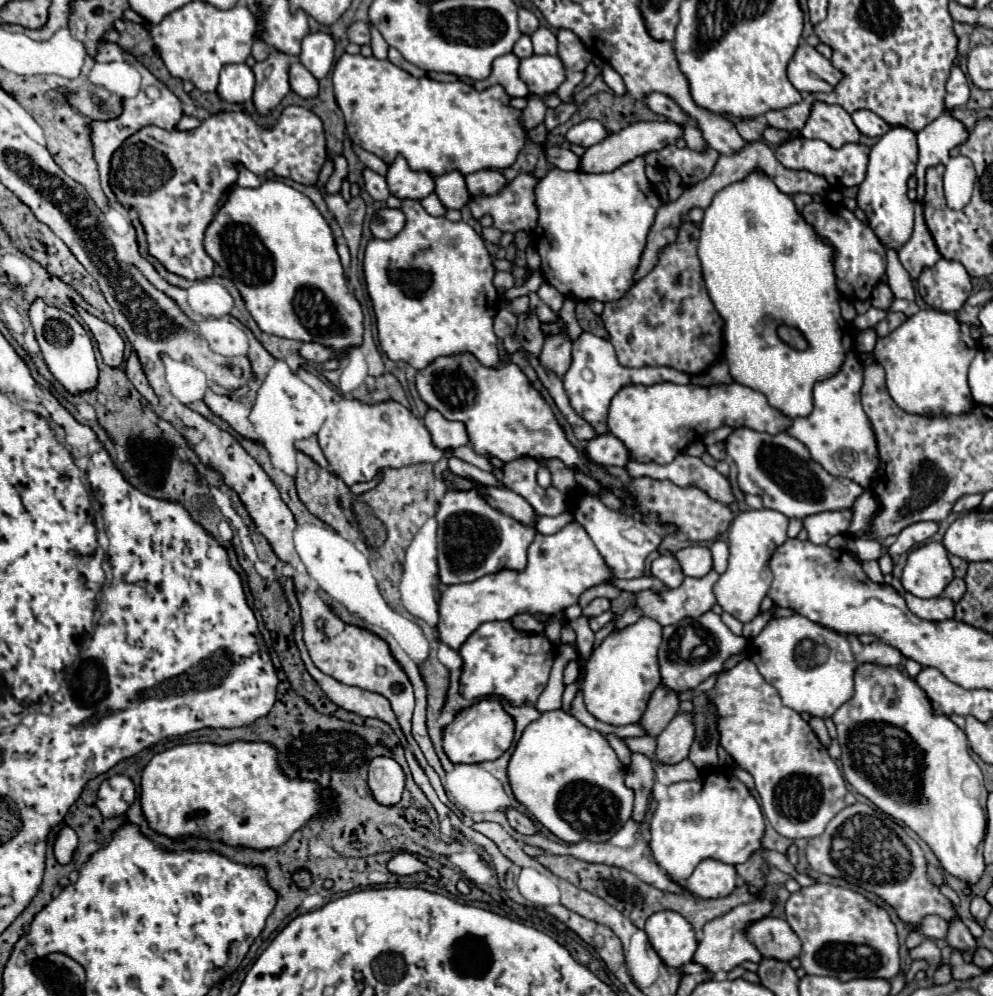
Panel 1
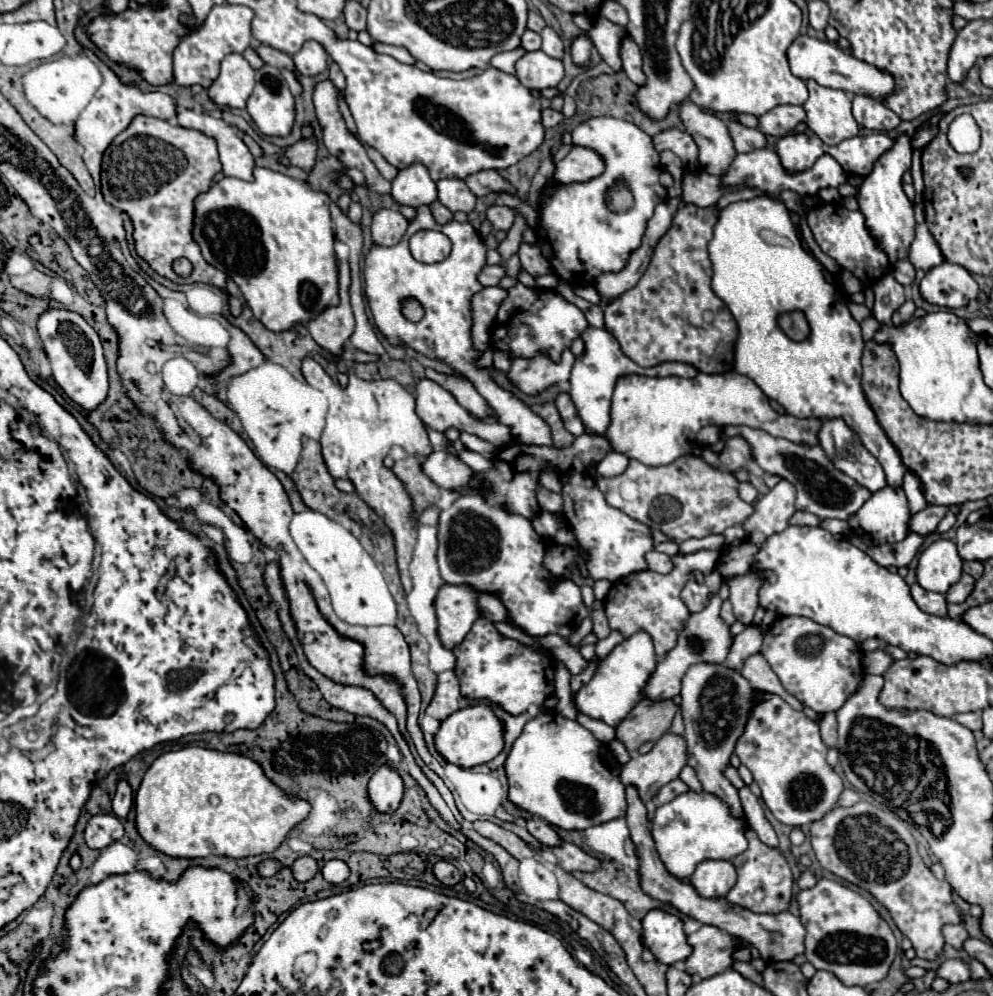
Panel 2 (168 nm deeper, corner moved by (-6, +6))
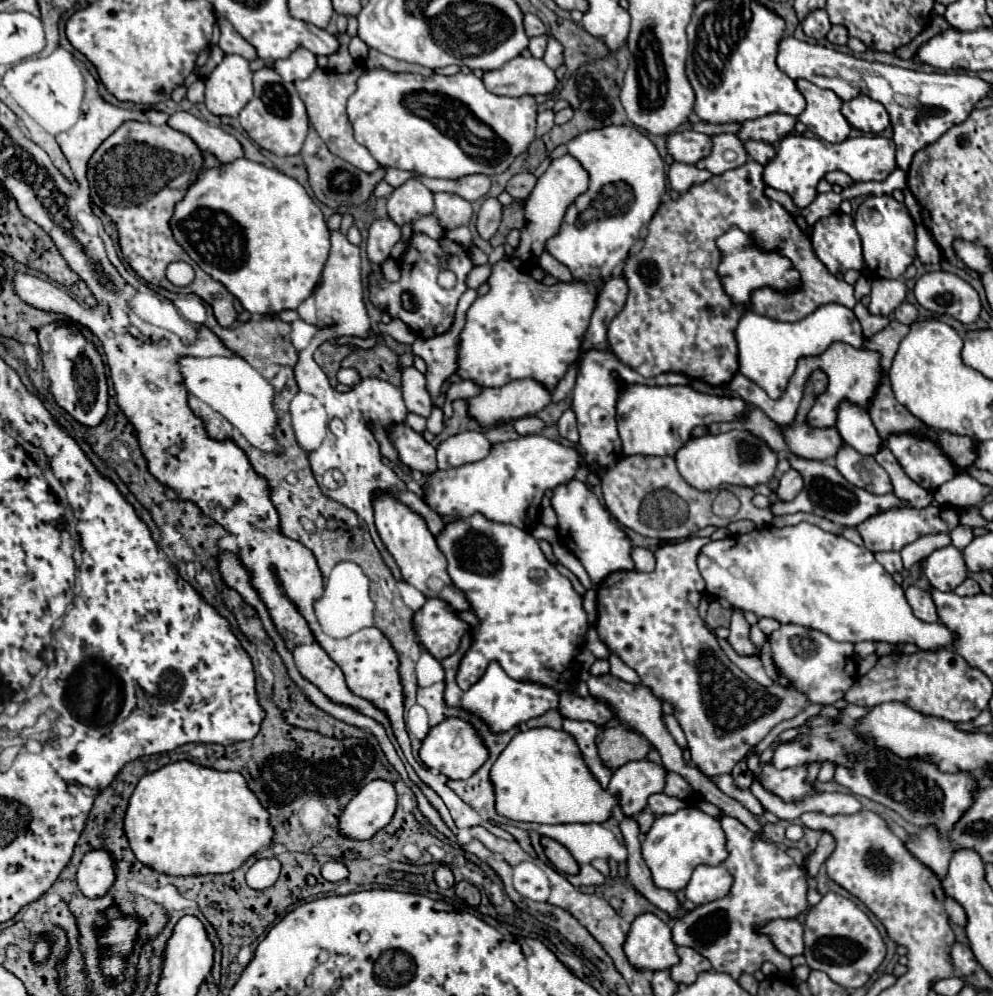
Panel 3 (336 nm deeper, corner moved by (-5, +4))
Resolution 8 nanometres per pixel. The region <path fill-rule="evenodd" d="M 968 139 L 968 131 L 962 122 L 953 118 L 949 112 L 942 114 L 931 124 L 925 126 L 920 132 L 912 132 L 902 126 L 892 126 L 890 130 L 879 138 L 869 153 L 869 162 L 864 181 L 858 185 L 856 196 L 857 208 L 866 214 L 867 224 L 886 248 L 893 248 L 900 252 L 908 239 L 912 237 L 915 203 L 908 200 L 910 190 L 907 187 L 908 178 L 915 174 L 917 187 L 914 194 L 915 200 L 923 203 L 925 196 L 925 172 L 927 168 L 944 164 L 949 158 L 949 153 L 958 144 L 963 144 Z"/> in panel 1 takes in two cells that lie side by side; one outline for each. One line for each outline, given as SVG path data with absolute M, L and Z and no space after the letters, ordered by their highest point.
M949 112L942 114L931 124L916 132L918 160L916 163L915 177L917 187L914 194L915 200L923 203L925 196L925 172L927 168L944 164L949 158L949 153L958 144L963 144L968 139L968 131L962 122L953 118Z
M892 126L879 138L869 153L869 162L864 181L858 185L856 196L857 208L866 214L867 224L886 248L900 252L908 239L912 237L915 203L908 200L910 190L907 187L908 178L915 174L918 160L917 138L915 132L902 126Z

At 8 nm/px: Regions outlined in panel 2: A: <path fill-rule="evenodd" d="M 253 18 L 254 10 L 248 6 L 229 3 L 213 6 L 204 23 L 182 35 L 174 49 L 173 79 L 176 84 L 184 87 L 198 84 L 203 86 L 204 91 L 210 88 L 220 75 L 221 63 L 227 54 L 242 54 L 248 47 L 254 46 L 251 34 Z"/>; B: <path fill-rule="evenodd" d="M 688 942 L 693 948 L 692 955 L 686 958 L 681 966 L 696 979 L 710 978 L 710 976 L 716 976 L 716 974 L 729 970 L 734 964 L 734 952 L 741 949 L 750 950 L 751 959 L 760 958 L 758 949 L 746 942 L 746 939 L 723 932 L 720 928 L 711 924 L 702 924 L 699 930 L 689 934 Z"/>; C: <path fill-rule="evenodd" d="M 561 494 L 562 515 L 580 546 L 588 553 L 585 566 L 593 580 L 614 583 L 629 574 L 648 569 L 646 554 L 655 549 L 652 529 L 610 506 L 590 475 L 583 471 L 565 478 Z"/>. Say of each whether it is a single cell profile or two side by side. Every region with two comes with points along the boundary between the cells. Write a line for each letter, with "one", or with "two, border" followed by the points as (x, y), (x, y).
A: one
B: one
C: one

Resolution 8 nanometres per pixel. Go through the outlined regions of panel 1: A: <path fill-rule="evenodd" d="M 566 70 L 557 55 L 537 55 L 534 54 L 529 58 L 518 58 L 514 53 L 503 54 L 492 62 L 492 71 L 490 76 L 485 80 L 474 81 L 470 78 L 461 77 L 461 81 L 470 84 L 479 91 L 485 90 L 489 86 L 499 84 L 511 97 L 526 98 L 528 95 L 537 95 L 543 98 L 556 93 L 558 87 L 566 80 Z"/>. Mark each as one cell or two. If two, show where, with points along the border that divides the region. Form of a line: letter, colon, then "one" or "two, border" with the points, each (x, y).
A: two, border (520, 58), (517, 73), (527, 87), (529, 94)

